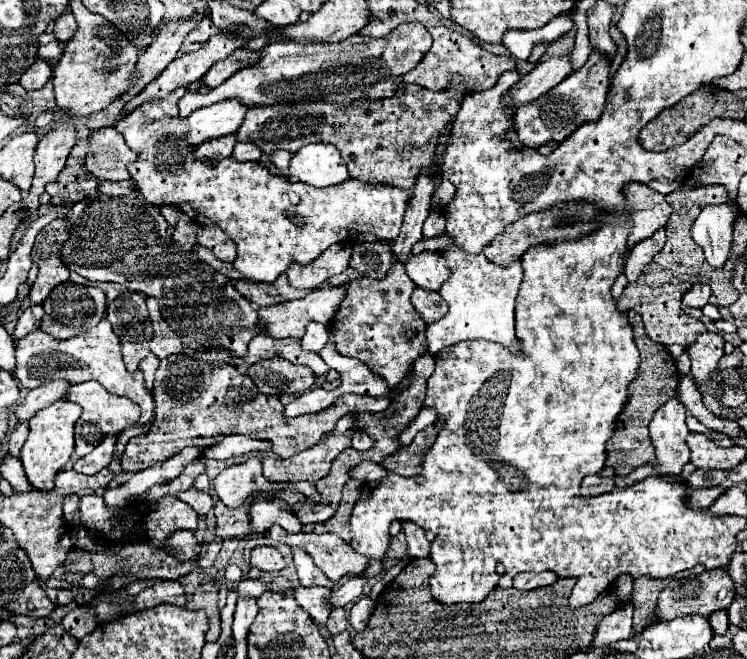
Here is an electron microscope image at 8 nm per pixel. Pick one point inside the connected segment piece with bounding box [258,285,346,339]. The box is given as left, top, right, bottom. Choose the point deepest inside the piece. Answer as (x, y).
(288, 319)

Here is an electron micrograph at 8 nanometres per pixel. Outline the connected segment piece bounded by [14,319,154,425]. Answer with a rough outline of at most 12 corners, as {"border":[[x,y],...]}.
{"border":[[102,319],[56,341],[42,331],[16,341],[14,375],[26,389],[46,379],[98,381],[142,407],[154,399],[130,373],[122,343]]}

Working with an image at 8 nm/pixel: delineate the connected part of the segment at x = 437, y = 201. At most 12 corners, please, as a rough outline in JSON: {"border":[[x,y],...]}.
{"border":[[442,179],[432,197],[432,211],[446,209],[454,199],[456,185]]}

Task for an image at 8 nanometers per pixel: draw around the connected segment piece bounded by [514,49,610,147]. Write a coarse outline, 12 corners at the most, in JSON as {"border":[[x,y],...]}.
{"border":[[610,59],[582,69],[514,113],[528,147],[566,139],[604,111]]}

